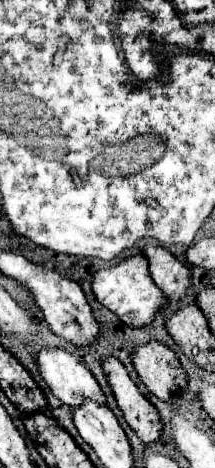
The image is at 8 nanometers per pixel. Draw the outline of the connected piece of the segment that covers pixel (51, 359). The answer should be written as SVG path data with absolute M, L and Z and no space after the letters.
M40 350L36 352L36 362L42 378L50 386L52 394L66 406L78 408L84 400L94 400L106 406L102 388L98 386L92 372L66 350Z

